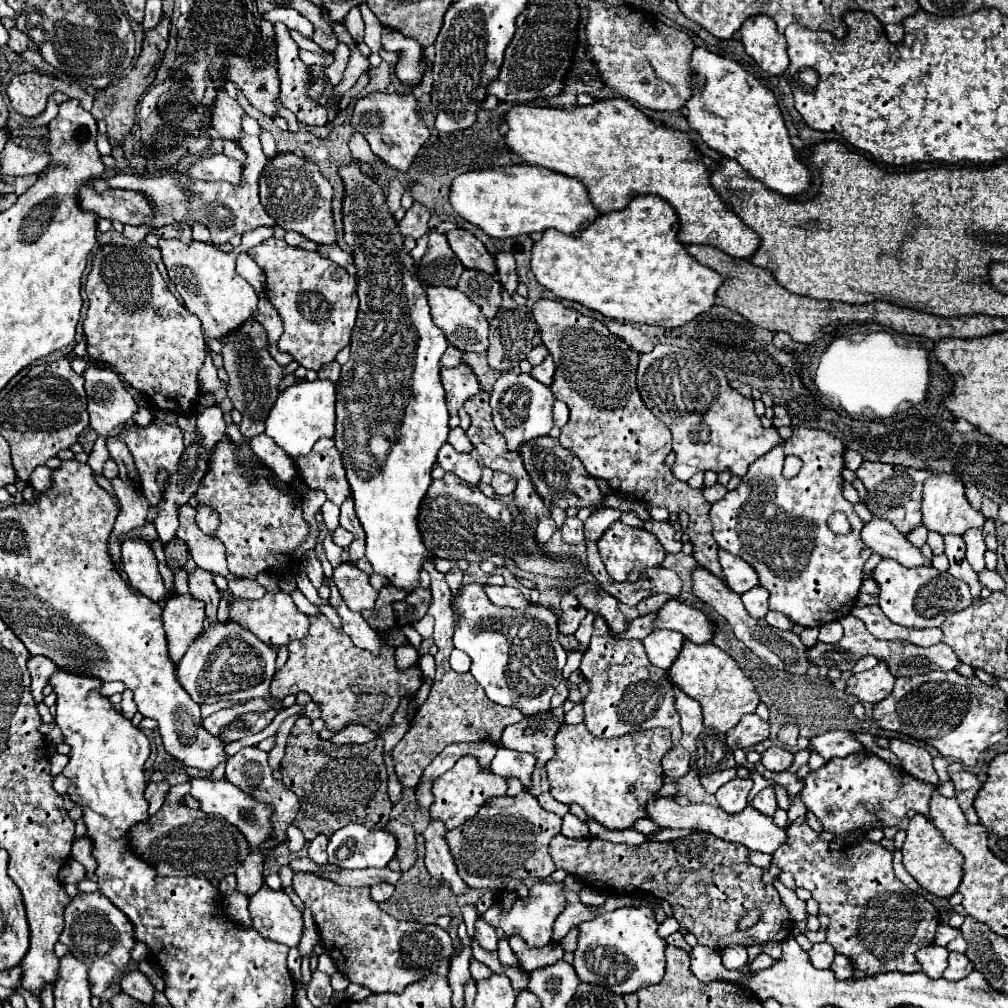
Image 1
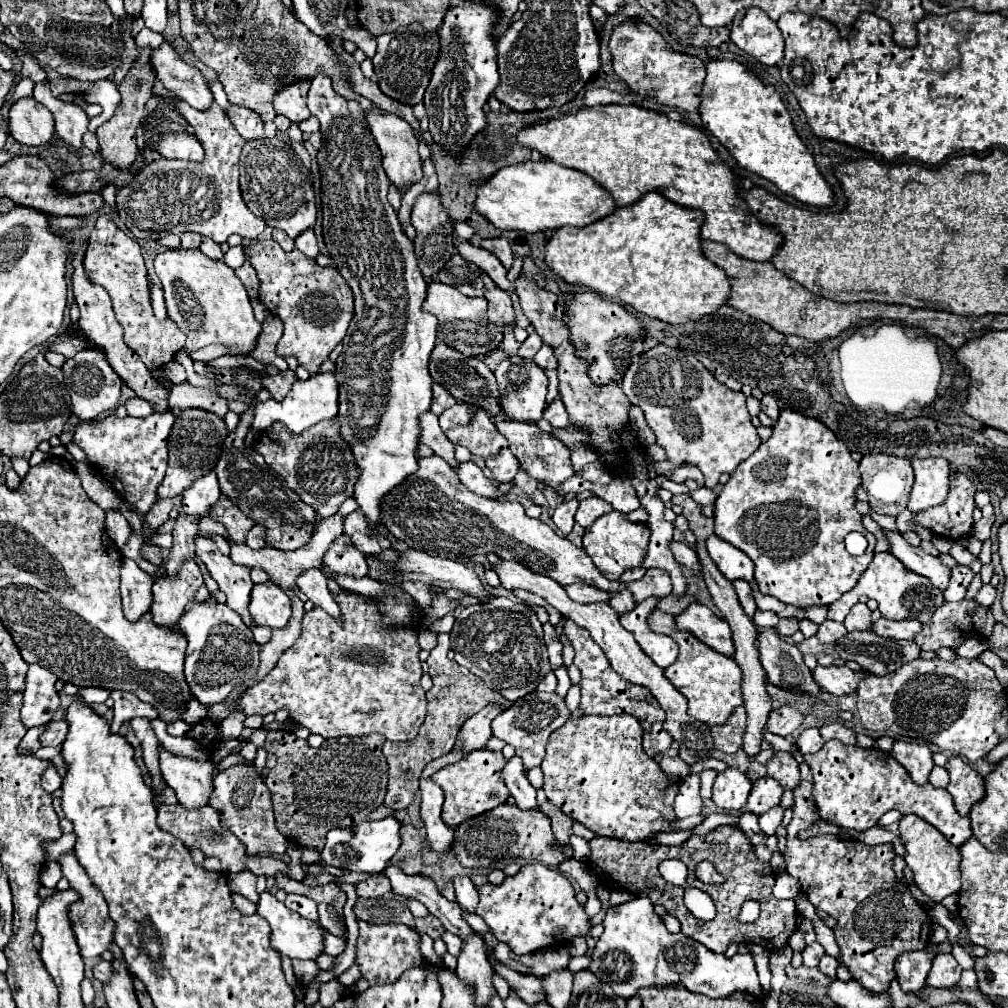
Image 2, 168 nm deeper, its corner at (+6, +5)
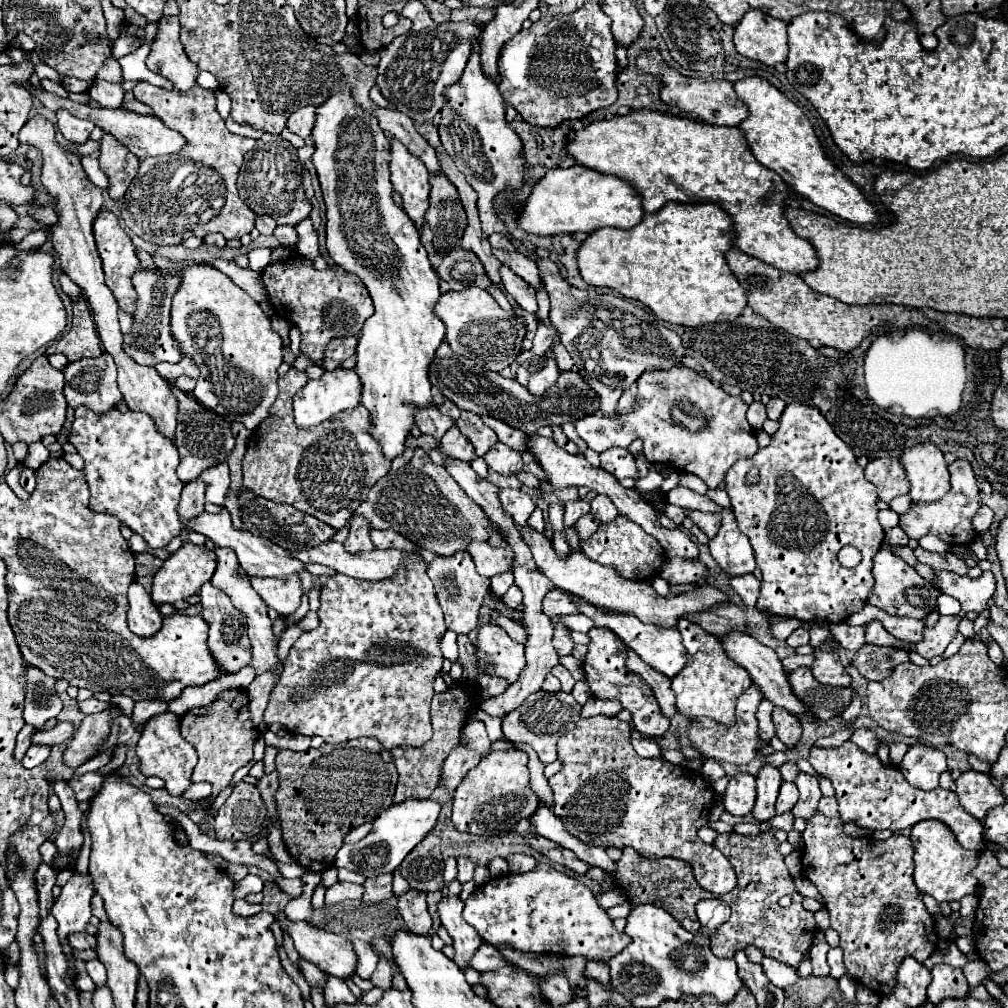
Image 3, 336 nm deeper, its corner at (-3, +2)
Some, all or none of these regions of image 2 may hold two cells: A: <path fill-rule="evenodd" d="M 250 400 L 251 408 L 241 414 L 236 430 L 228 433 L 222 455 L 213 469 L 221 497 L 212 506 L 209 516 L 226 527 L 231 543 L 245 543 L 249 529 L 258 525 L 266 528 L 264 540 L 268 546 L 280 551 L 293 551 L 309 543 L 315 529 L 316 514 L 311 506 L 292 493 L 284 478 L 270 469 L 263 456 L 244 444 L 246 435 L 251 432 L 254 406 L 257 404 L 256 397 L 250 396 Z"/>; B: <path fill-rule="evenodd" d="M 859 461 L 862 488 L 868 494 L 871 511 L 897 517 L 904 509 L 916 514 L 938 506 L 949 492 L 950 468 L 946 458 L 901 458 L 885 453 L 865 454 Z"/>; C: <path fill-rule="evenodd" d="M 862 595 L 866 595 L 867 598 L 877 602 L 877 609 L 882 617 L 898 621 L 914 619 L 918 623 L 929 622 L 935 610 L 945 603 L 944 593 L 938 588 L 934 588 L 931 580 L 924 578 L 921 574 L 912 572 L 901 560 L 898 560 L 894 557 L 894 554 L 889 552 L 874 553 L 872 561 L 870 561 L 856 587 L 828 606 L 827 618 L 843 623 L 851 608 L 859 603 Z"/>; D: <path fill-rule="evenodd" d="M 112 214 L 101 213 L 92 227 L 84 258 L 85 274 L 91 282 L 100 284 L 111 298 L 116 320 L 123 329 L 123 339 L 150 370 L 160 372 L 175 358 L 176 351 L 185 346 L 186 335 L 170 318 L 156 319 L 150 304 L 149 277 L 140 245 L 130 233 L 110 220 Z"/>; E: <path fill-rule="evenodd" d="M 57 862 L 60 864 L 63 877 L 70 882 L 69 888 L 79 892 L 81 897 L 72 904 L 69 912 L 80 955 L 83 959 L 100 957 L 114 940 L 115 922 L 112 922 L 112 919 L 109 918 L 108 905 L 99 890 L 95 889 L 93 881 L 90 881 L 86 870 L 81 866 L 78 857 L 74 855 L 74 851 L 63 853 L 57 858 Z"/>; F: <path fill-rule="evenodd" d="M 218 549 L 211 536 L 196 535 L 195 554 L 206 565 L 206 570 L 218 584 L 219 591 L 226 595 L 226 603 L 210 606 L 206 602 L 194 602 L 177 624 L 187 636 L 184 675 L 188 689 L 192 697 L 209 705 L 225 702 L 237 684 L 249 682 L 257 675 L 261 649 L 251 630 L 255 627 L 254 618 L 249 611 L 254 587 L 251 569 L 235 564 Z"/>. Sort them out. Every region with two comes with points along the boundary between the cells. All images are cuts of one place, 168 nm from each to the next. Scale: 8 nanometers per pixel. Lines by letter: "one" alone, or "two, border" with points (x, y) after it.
A: two, border (221, 495), (225, 496), (243, 514), (246, 514), (253, 521), (254, 525)
B: two, border (910, 459), (909, 462), (913, 470), (913, 482), (906, 502), (907, 507)
C: one
D: one
E: one
F: two, border (224, 603), (239, 616), (250, 629)

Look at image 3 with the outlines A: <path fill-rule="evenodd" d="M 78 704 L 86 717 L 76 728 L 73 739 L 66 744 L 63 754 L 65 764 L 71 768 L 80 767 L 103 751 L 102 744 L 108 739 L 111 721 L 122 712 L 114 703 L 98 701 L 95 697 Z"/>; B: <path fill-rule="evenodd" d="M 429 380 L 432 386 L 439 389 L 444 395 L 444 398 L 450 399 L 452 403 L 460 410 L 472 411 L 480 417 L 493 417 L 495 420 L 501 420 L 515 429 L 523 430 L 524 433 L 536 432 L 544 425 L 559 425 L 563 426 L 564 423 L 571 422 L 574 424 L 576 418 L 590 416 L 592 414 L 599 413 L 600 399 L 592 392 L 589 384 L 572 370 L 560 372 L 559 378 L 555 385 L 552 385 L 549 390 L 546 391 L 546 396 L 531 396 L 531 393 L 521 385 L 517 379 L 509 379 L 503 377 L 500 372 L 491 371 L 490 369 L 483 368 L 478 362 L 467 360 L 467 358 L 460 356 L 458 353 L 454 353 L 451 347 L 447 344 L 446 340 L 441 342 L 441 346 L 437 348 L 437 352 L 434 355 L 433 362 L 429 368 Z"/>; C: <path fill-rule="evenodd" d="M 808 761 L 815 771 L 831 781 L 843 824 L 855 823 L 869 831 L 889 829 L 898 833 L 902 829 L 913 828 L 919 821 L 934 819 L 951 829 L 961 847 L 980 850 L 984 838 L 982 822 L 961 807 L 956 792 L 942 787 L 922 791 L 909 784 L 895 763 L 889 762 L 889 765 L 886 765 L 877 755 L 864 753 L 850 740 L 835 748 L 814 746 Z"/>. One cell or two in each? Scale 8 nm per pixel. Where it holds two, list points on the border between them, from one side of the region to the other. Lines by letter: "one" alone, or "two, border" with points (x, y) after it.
A: two, border (115, 706), (101, 712), (86, 715)
B: one
C: one

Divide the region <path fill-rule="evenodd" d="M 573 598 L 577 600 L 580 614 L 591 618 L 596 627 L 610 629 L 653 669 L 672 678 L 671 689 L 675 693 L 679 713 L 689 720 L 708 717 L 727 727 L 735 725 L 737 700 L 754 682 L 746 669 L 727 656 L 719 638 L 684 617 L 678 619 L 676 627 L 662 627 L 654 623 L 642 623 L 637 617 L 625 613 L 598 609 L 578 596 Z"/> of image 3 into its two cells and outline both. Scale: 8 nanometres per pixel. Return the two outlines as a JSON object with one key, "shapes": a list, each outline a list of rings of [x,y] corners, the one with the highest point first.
{"shapes":[[[[574,596],[577,600],[576,606],[579,606],[580,614],[591,618],[596,627],[604,627],[610,629],[610,632],[617,634],[625,646],[633,649],[638,653],[643,661],[653,666],[653,669],[667,675],[667,677],[675,677],[688,662],[688,652],[683,645],[682,636],[676,627],[662,627],[654,623],[642,623],[637,617],[627,615],[625,613],[607,612],[605,610],[594,607],[583,598]]],[[[679,618],[676,629],[688,652],[688,662],[681,672],[672,677],[671,689],[675,693],[679,713],[690,719],[708,717],[716,723],[732,727],[736,723],[736,705],[740,695],[754,682],[746,669],[732,661],[724,652],[719,638],[704,631],[699,625]]]]}

